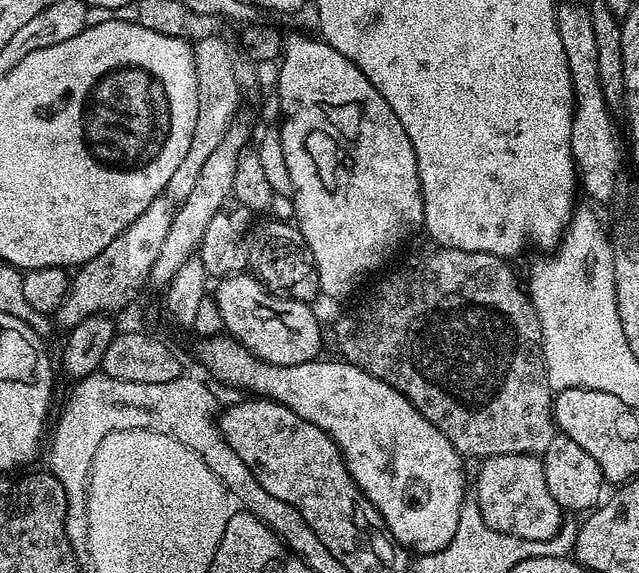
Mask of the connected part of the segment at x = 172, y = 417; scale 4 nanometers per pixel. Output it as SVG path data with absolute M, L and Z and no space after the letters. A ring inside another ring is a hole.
M104 371L91 372L71 385L72 400L64 404L60 412L60 421L56 429L51 429L52 445L47 445L47 471L51 472L58 482L62 482L62 490L66 490L66 502L74 500L76 494L82 494L82 468L87 467L101 436L109 429L130 430L144 428L154 430L158 434L172 436L175 441L182 442L188 449L194 450L206 462L211 472L224 484L229 495L242 503L247 512L257 514L264 512L264 523L283 540L285 548L292 549L292 540L296 540L296 523L286 518L283 507L277 506L262 489L261 484L250 474L249 467L238 460L230 444L222 438L219 423L212 416L216 399L212 388L200 380L181 378L162 384L142 384L138 382L118 381L106 375Z

